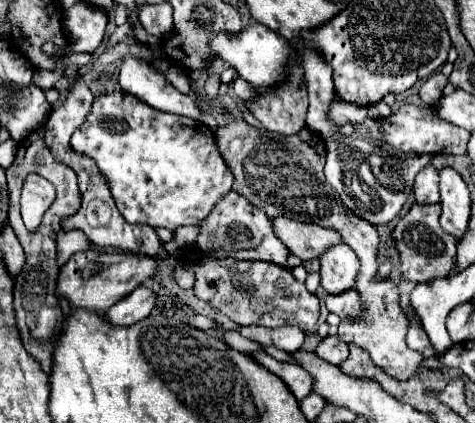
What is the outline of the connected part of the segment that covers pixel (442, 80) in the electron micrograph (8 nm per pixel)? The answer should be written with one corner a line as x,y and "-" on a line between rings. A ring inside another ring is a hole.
441,72
431,74
431,76
423,82
423,86
419,88
419,96
421,96
421,100
423,100
425,104
433,106
433,104
441,98
445,84
447,84
447,76
443,76

